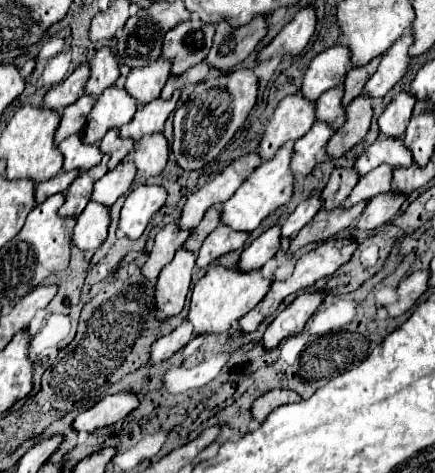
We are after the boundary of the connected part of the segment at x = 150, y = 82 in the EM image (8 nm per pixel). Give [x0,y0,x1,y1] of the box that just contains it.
[126,57,170,105]

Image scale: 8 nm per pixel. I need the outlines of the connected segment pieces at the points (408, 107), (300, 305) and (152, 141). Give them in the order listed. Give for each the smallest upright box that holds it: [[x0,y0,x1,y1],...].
[[378,91,416,137],[264,291,324,349],[126,133,168,179]]

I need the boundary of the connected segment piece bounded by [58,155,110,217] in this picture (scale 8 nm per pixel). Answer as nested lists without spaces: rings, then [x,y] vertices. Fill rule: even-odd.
[[[104,155],[102,161],[98,163],[98,167],[92,167],[90,171],[82,171],[82,173],[72,181],[72,185],[68,187],[66,203],[64,203],[64,205],[60,207],[60,211],[58,211],[62,217],[78,215],[80,211],[84,211],[86,203],[90,201],[90,195],[92,195],[92,187],[94,187],[94,183],[96,183],[102,175],[106,175],[106,171],[108,171],[108,167],[106,167],[108,159],[110,159],[110,157]]]

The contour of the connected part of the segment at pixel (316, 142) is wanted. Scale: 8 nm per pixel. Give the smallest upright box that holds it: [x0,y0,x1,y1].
[290,123,332,177]

